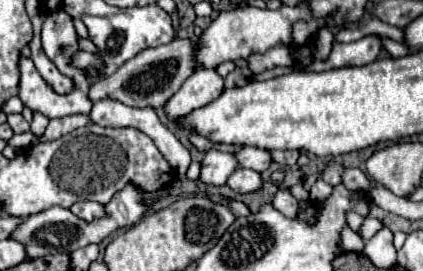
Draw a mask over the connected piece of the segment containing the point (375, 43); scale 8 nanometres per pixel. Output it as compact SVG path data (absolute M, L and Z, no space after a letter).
M368 35L352 43L338 43L334 41L332 53L328 61L314 61L308 69L310 71L326 71L336 67L350 67L350 65L368 65L376 61L378 53L382 51L382 39L378 35Z

